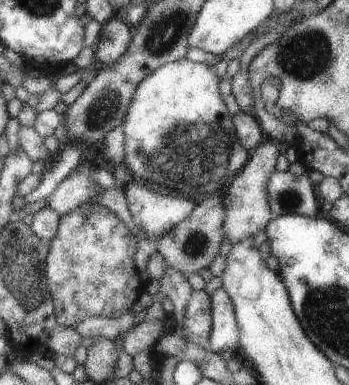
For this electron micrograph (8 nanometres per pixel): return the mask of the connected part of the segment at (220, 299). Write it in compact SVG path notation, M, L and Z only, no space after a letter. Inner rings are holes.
M223 288L212 293L213 302L213 332L211 335L210 351L233 352L237 350L239 326L229 294Z

